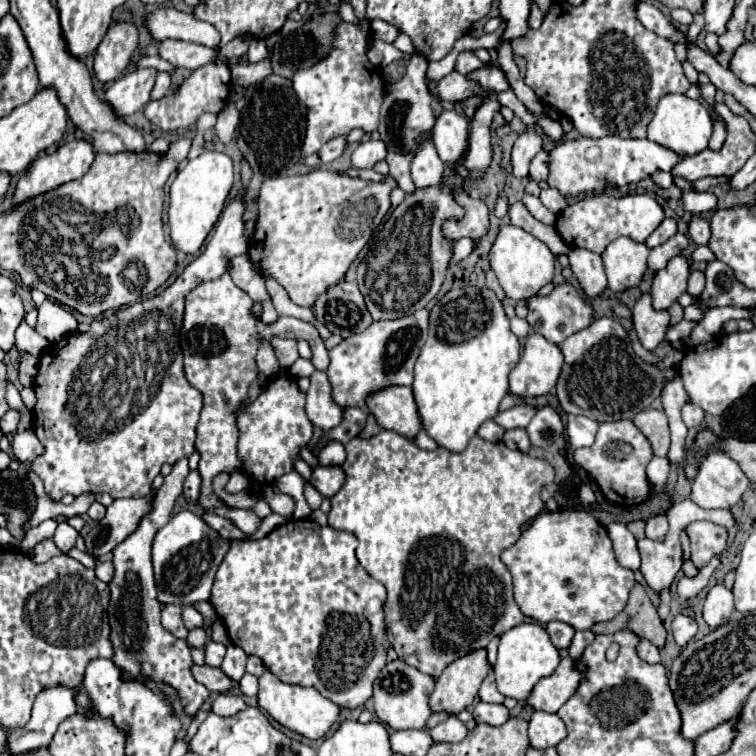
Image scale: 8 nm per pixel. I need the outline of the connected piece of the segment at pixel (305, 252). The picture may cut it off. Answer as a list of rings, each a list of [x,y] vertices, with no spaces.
[[[312,170],[308,174],[286,176],[286,178],[268,178],[258,196],[258,222],[256,232],[250,240],[248,254],[258,272],[270,274],[276,278],[290,294],[290,300],[298,306],[312,306],[314,300],[328,290],[332,284],[338,284],[350,264],[356,260],[358,252],[368,244],[374,230],[382,224],[384,216],[390,210],[390,192],[396,188],[396,180],[388,174],[382,182],[366,182],[358,178],[338,176],[328,170]]]

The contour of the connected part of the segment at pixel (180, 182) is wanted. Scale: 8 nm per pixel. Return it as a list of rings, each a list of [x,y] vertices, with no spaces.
[[[204,150],[198,158],[188,160],[184,170],[178,172],[176,180],[170,186],[170,208],[168,208],[168,226],[172,242],[178,250],[186,254],[196,254],[216,224],[224,202],[232,188],[232,160],[222,152]]]

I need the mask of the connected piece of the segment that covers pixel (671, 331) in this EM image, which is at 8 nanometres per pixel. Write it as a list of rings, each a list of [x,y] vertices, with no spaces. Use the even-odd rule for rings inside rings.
[[[682,320],[682,322],[674,324],[674,326],[668,326],[666,338],[668,338],[670,342],[674,342],[674,340],[684,340],[684,338],[690,336],[690,332],[692,332],[694,326],[696,326],[696,324],[694,324],[694,322],[688,322],[688,320]]]

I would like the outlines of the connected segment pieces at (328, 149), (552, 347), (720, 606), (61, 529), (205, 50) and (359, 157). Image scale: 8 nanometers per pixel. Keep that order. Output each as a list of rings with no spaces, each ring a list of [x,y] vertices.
[[[340,136],[340,140],[330,140],[328,144],[324,144],[324,146],[318,150],[318,156],[320,156],[322,164],[330,164],[330,162],[336,160],[338,156],[342,156],[344,146],[346,146],[346,136]]]
[[[530,334],[522,348],[522,356],[510,374],[510,392],[526,398],[548,394],[560,376],[564,356],[560,348],[542,334]]]
[[[716,584],[704,602],[704,622],[714,630],[718,626],[722,626],[724,622],[728,622],[730,614],[734,610],[734,600],[732,600],[732,592],[724,588],[724,584]]]
[[[60,522],[58,528],[56,528],[56,532],[54,532],[54,544],[56,544],[62,552],[68,552],[70,548],[74,548],[76,536],[78,536],[78,532],[76,532],[68,522]]]
[[[162,40],[158,42],[158,56],[172,62],[178,68],[196,70],[208,62],[212,62],[216,56],[220,56],[218,50],[212,50],[202,44],[194,42],[182,42],[182,40]]]
[[[382,140],[362,142],[352,152],[352,168],[372,168],[376,162],[386,158],[386,144]]]

